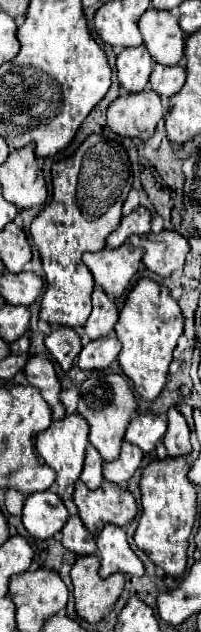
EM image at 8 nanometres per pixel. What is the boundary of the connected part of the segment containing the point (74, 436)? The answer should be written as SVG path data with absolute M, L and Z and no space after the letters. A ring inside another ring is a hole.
M66 414L62 420L54 420L50 424L50 428L46 428L44 432L40 432L40 436L36 438L36 450L38 450L38 454L58 474L56 482L58 482L58 488L60 488L58 494L60 494L62 500L70 500L72 498L74 482L80 478L80 472L82 472L86 444L88 444L88 424L78 414Z

